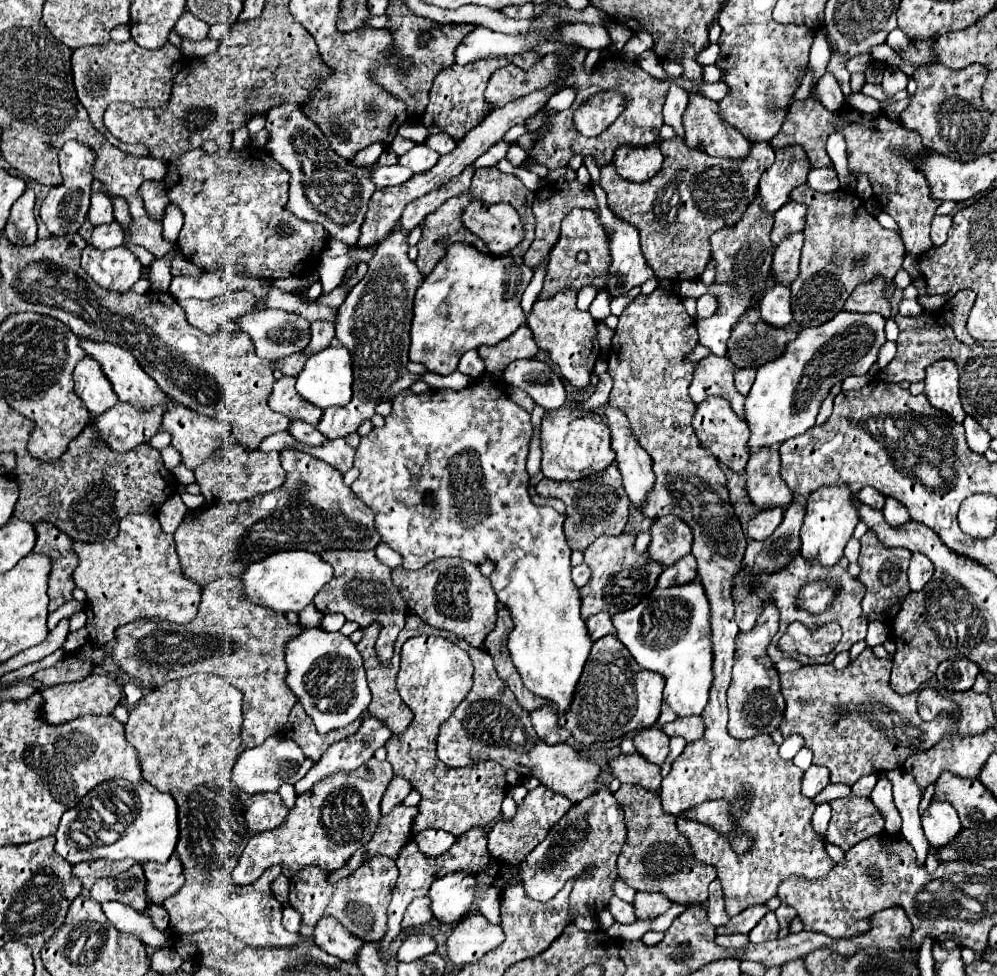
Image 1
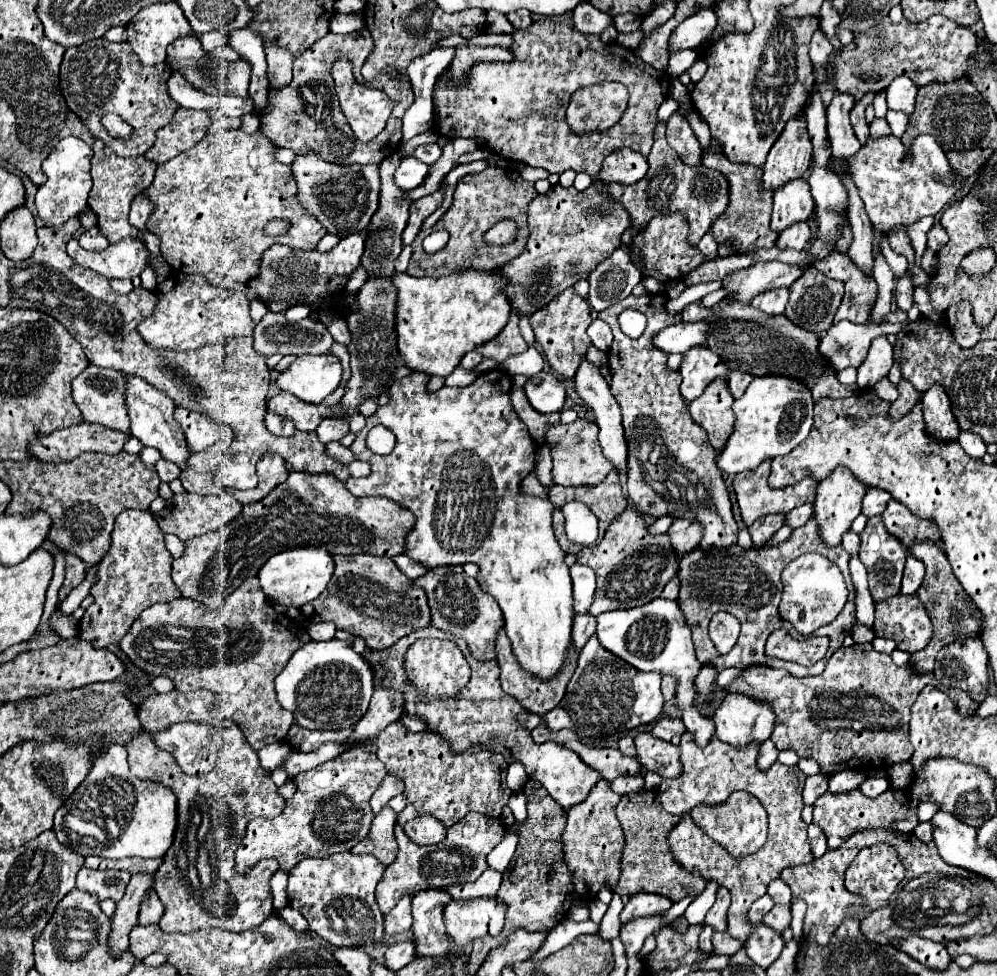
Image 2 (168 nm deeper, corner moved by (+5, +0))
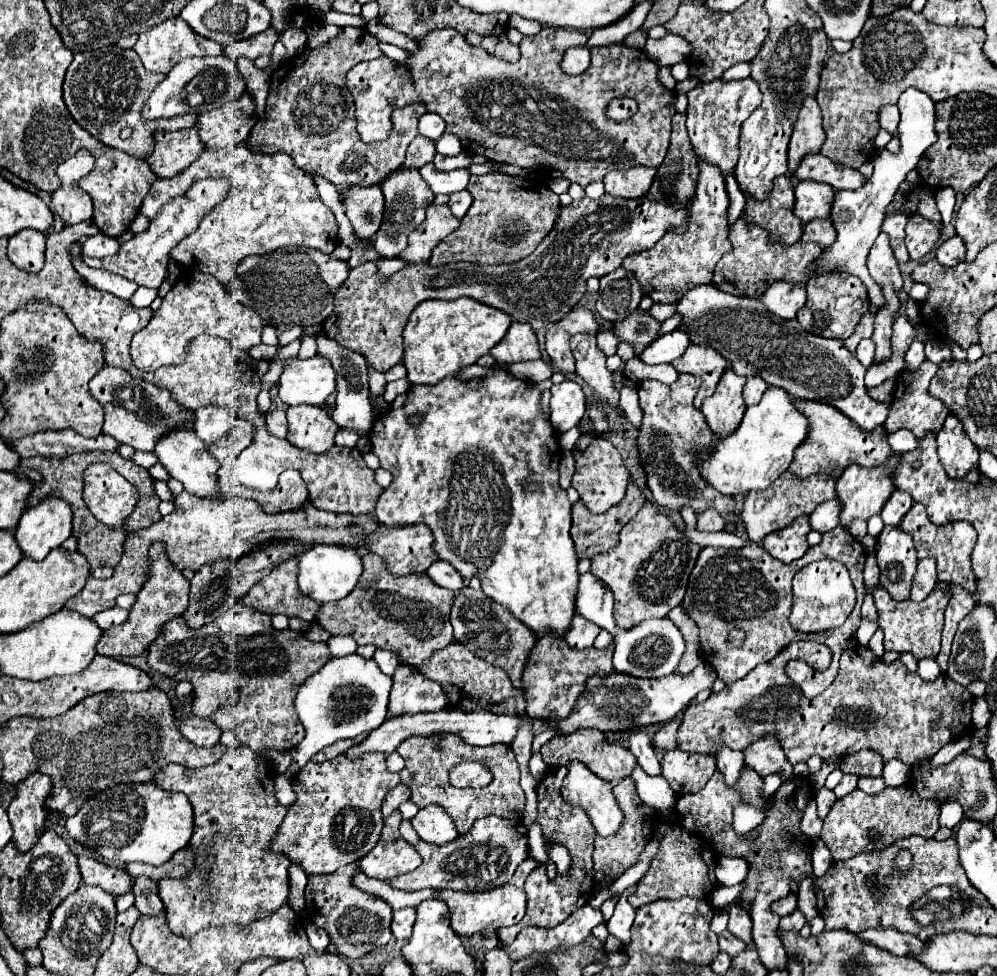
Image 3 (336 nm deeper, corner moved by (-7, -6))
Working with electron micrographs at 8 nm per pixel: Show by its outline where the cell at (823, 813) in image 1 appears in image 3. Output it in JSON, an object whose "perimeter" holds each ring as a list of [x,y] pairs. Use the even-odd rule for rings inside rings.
{"perimeter":[[[815,839],[815,843],[813,843],[813,873],[815,873],[815,877],[823,875],[829,869],[831,861],[833,859],[831,859],[829,847],[821,839]]]}

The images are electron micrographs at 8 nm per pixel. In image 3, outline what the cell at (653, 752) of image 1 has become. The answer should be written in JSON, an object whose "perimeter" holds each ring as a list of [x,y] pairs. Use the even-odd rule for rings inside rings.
{"perimeter":[[[665,751],[661,769],[663,777],[669,781],[671,789],[677,795],[697,793],[705,787],[709,777],[715,771],[715,759],[705,753],[689,753],[689,751]]]}

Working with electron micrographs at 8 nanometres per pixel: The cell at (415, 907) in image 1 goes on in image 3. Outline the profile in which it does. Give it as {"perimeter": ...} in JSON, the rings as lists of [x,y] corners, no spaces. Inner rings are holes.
{"perimeter":[[[405,907],[393,913],[393,921],[391,921],[391,931],[395,935],[395,939],[409,939],[411,937],[411,929],[415,923],[415,907]]]}

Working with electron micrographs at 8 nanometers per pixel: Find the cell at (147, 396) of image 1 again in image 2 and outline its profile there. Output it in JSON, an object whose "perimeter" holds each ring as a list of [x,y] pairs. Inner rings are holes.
{"perimeter":[[[127,377],[127,395],[125,395],[127,407],[129,407],[129,417],[131,417],[131,431],[133,435],[149,447],[155,447],[165,461],[175,463],[181,471],[187,469],[187,459],[189,459],[189,447],[183,435],[183,429],[173,417],[175,405],[165,393],[157,393],[155,387],[147,385],[145,381],[139,381],[137,377]]]}

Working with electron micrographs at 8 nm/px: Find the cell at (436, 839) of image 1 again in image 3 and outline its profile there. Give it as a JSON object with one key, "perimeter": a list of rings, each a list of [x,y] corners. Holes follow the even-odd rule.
{"perimeter":[[[435,805],[419,809],[419,813],[411,819],[411,823],[419,833],[419,837],[433,845],[445,845],[459,835],[451,817],[447,817],[447,813]]]}

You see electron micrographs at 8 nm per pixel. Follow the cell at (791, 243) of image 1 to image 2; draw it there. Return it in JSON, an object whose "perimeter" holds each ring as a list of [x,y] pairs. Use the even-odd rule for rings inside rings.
{"perimeter":[[[801,221],[801,223],[791,225],[791,227],[787,227],[785,231],[779,233],[777,247],[779,249],[797,249],[797,251],[803,251],[805,245],[809,243],[809,239],[811,239],[811,227],[807,225],[807,221]]]}

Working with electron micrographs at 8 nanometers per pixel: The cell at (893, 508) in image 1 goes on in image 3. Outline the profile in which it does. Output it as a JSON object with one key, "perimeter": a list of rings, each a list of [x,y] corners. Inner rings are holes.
{"perimeter":[[[915,503],[911,507],[911,511],[903,517],[901,529],[913,537],[913,545],[917,549],[919,559],[933,557],[937,561],[937,573],[939,573],[941,583],[957,583],[971,593],[975,591],[975,575],[971,571],[969,555],[971,555],[971,549],[977,541],[977,531],[971,523],[953,521],[953,523],[947,523],[947,525],[935,525],[927,519],[925,507],[921,503]]]}

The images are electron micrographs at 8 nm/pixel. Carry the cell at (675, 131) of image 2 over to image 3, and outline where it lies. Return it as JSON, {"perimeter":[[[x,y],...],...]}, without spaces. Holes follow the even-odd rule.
{"perimeter":[[[697,157],[699,167],[699,183],[697,195],[689,205],[689,223],[687,231],[673,233],[667,231],[659,243],[647,251],[639,251],[623,259],[623,267],[633,271],[635,277],[641,281],[645,295],[649,295],[655,303],[677,303],[689,289],[711,283],[713,269],[717,261],[731,251],[729,243],[729,229],[727,229],[727,193],[725,193],[725,179],[719,175],[719,167],[711,167],[705,159]]]}

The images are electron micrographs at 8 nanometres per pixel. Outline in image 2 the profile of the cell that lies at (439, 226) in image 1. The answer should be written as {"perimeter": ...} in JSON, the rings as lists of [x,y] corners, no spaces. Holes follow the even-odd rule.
{"perimeter":[[[487,167],[481,173],[471,173],[459,179],[457,189],[455,189],[455,199],[451,209],[445,213],[443,219],[437,221],[437,225],[433,225],[427,231],[421,231],[419,237],[415,237],[413,241],[413,257],[409,263],[407,273],[411,277],[443,277],[443,275],[451,275],[463,269],[477,269],[477,271],[493,271],[505,265],[505,261],[515,259],[521,249],[527,243],[529,237],[529,227],[527,227],[527,205],[537,197],[537,191],[533,187],[533,183],[523,181],[517,169],[505,169],[505,167]],[[501,219],[513,219],[517,223],[517,237],[513,243],[509,245],[489,245],[483,241],[483,235]],[[439,229],[447,229],[449,231],[449,243],[433,253],[427,255],[423,251],[423,239]]]}

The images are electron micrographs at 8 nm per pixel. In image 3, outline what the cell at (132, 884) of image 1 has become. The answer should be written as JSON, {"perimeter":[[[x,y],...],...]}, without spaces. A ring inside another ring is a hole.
{"perimeter":[[[81,855],[79,871],[83,875],[85,885],[99,885],[103,891],[107,891],[113,897],[119,897],[119,895],[131,891],[133,879],[123,869],[115,869],[115,867],[99,863],[91,857]]]}

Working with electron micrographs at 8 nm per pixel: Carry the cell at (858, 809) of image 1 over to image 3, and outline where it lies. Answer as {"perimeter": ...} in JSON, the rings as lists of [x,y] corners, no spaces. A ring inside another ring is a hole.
{"perimeter":[[[911,785],[885,787],[881,795],[871,795],[871,797],[861,789],[855,789],[851,795],[839,799],[831,807],[823,825],[821,839],[831,849],[833,859],[839,861],[839,859],[851,859],[863,851],[883,849],[895,839],[901,839],[907,835],[933,837],[935,831],[939,829],[939,823],[937,823],[939,803],[933,799],[917,799],[917,797],[919,795],[913,791]]]}

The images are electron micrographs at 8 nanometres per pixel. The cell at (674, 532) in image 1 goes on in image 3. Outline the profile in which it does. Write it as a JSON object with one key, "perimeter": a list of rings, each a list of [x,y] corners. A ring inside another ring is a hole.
{"perimeter":[[[715,509],[701,513],[699,519],[697,519],[699,531],[723,531],[723,527],[725,527],[725,521],[721,519],[721,515]]]}

